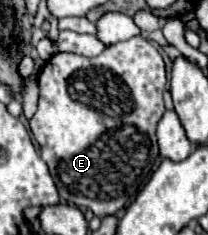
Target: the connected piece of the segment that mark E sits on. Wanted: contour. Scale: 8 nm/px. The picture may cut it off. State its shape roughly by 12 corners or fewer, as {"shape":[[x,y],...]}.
{"shape":[[142,36],[38,72],[60,198],[126,208],[158,156],[166,68]]}

